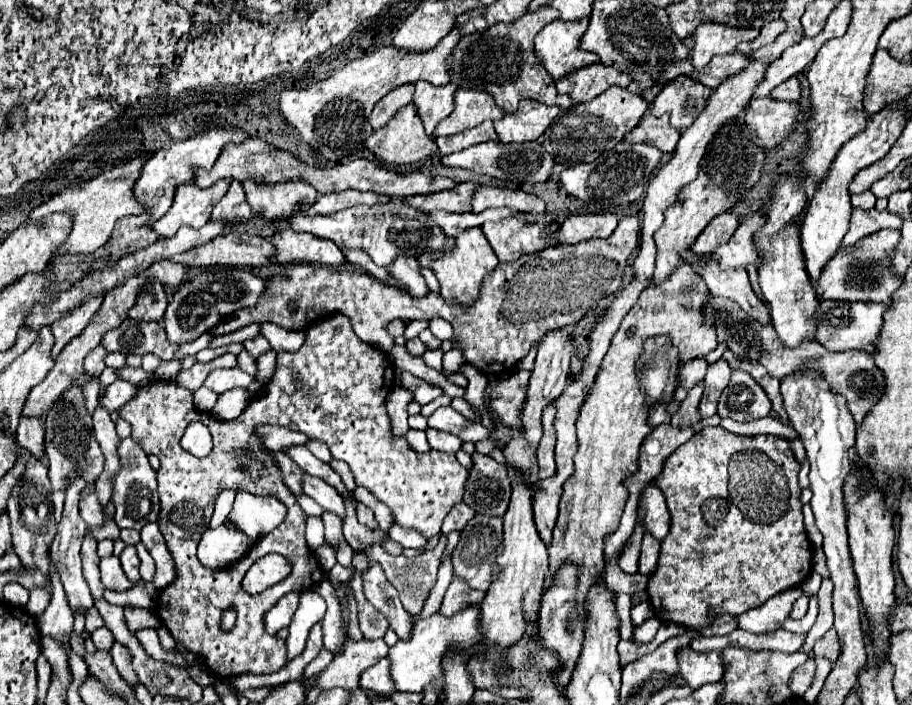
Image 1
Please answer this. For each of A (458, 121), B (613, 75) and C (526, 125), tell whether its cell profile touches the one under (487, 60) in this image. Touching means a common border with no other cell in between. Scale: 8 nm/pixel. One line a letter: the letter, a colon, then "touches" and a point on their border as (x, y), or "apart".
A: touches (486, 92)
B: touches (563, 93)
C: touches (534, 100)

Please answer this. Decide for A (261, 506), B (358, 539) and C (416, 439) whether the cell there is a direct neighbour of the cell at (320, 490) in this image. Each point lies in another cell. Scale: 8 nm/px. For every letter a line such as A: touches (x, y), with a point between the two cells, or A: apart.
A: apart
B: touches (344, 507)
C: apart

